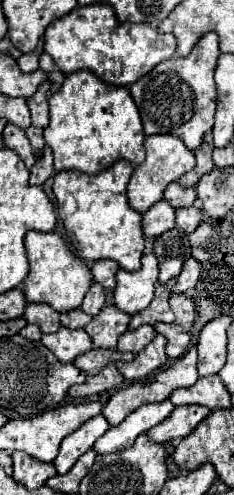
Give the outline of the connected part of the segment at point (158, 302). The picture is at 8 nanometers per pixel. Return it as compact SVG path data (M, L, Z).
M173 282L167 284L155 284L155 298L149 304L147 310L131 316L129 322L129 330L139 328L141 324L155 324L155 322L171 322L173 320L173 312L169 308L169 294L171 294L171 286Z

